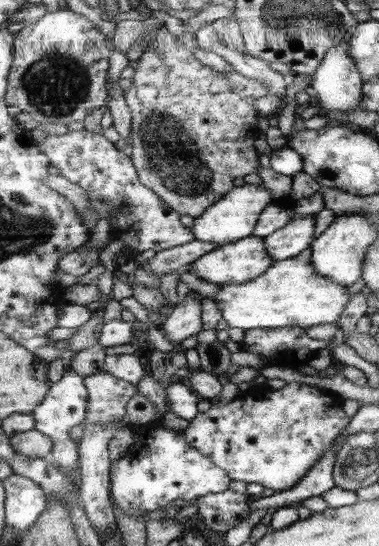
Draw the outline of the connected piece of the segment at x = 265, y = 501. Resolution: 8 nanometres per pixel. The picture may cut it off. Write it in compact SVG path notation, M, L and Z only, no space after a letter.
M334 442L331 448L323 453L320 460L308 471L308 474L302 478L300 484L286 491L274 492L268 497L251 498L249 502L250 511L256 509L270 509L270 507L288 507L289 505L300 505L308 497L318 497L325 491L332 489L335 486L335 465L336 459L334 451L338 444Z

